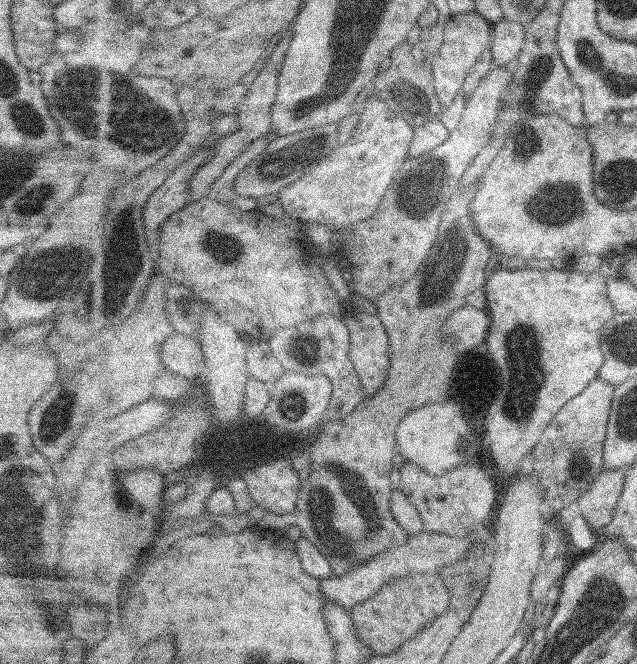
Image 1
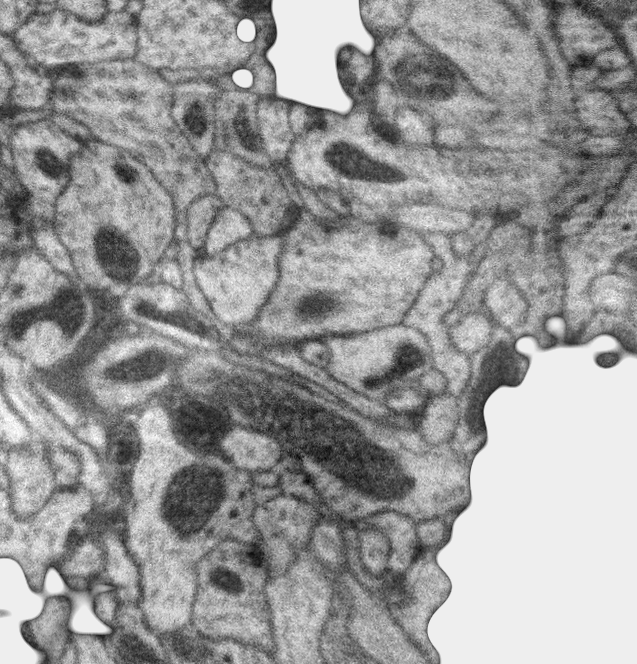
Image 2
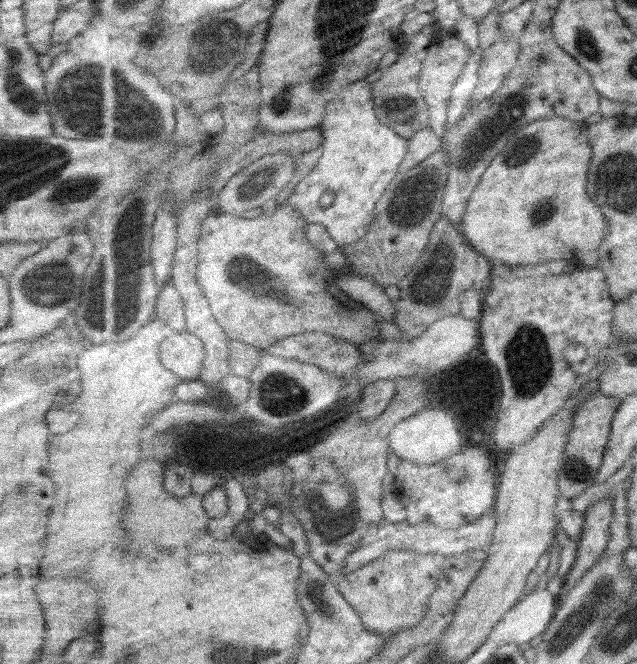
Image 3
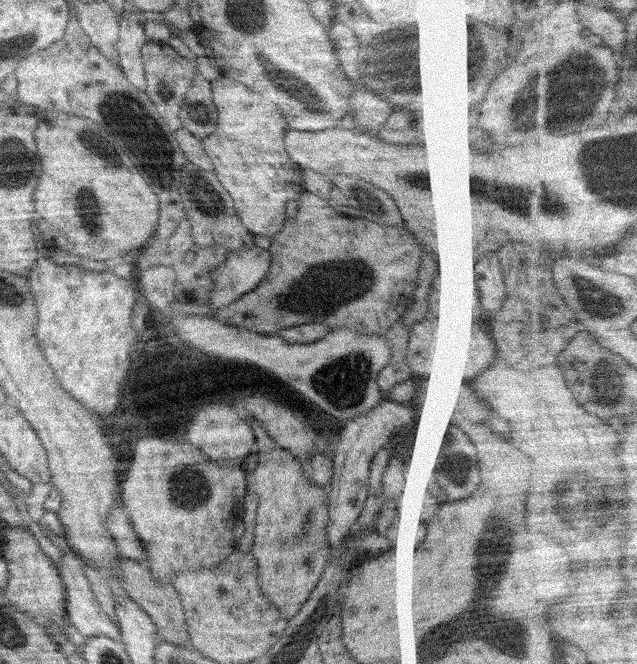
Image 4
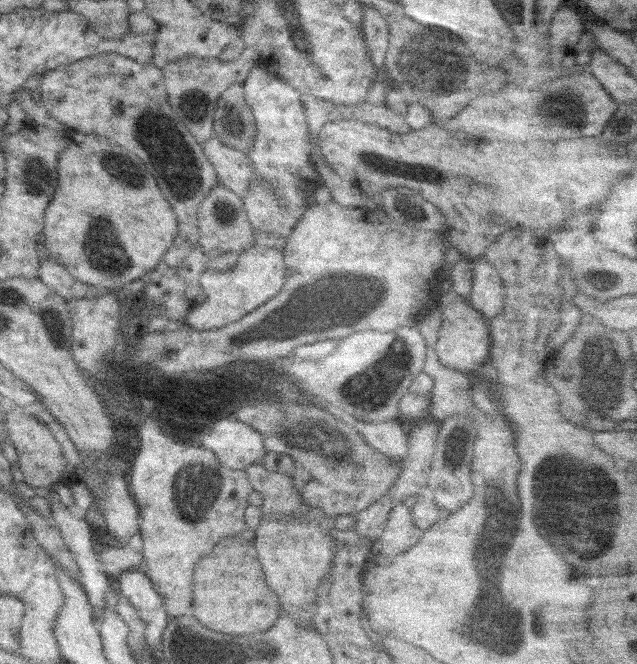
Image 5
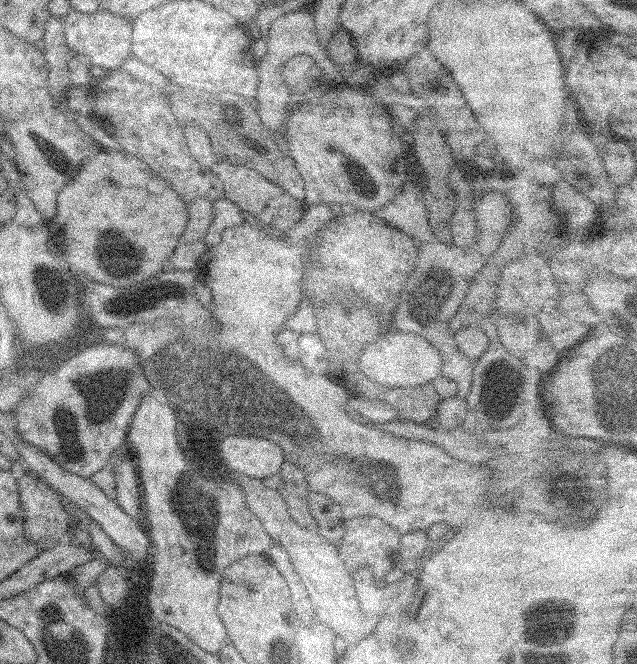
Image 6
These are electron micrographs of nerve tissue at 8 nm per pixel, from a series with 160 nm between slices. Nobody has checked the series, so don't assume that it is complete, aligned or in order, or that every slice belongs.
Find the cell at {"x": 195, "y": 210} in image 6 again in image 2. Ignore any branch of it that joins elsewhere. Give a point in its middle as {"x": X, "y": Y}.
{"x": 201, "y": 215}

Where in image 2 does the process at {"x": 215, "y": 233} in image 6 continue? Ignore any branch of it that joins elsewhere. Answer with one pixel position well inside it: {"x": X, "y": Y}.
{"x": 230, "y": 225}

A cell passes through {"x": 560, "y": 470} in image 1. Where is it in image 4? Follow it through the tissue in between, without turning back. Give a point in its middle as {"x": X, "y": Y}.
{"x": 19, "y": 446}

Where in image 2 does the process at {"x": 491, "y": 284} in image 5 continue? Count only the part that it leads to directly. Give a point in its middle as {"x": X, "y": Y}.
{"x": 504, "y": 302}

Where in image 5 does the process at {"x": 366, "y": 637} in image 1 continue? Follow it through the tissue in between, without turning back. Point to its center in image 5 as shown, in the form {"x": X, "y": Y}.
{"x": 231, "y": 594}

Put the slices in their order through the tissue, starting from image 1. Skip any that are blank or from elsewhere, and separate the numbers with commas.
1, 3, 4, 5, 2, 6

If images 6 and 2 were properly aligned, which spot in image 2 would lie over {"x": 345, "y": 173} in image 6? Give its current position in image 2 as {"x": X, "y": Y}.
{"x": 342, "y": 177}

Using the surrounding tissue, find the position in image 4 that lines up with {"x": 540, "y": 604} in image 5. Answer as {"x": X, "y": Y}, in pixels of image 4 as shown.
{"x": 544, "y": 597}

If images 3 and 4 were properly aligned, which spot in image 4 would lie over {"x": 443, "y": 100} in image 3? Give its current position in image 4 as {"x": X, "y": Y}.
{"x": 164, "y": 98}

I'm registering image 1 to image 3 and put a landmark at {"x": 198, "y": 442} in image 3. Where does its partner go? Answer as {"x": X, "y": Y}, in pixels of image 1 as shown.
{"x": 207, "y": 445}

